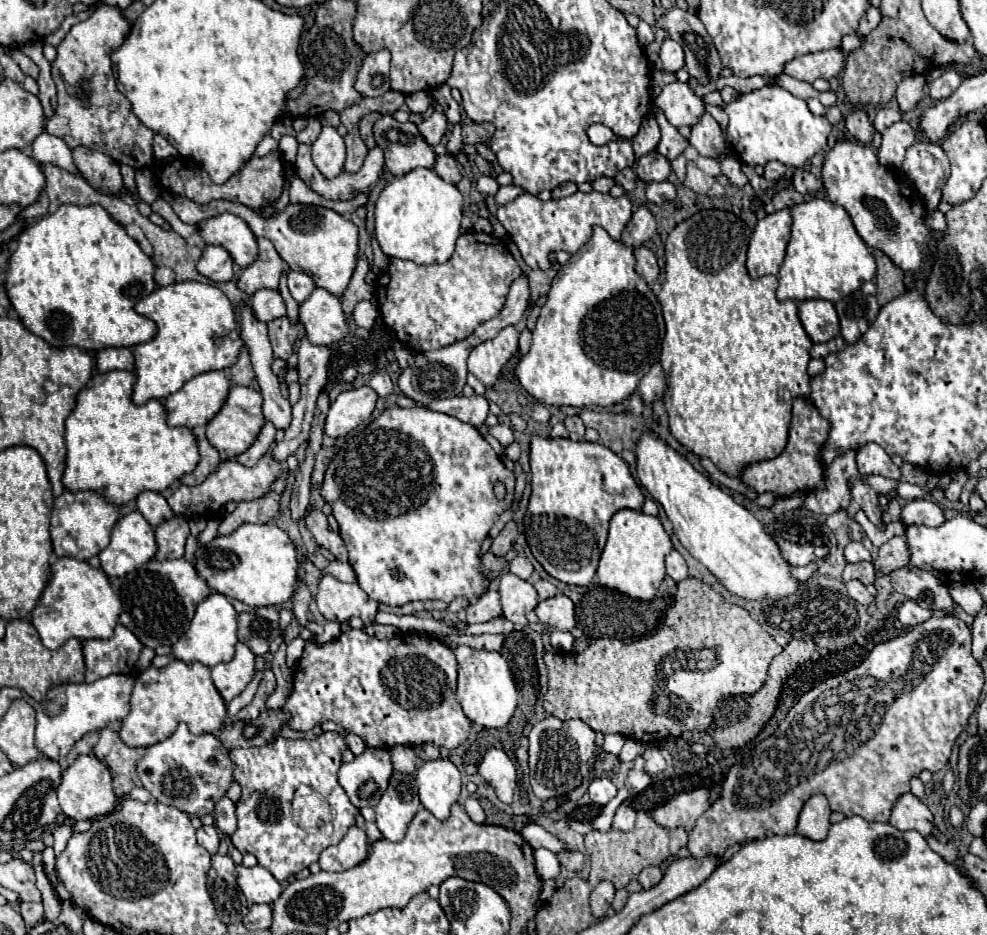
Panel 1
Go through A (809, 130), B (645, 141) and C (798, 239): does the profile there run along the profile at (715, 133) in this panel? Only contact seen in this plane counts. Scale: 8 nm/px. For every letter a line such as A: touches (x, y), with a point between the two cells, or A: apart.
A: touches (727, 140)
B: apart
C: apart

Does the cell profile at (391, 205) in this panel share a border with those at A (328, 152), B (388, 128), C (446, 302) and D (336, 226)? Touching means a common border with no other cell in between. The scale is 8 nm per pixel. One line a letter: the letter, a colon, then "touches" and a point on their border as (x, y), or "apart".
A: apart
B: touches (412, 170)
C: touches (429, 264)
D: apart

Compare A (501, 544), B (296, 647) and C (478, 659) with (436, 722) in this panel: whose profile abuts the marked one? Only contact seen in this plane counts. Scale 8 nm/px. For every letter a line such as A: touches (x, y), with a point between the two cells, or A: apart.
A: apart
B: touches (300, 656)
C: touches (456, 690)

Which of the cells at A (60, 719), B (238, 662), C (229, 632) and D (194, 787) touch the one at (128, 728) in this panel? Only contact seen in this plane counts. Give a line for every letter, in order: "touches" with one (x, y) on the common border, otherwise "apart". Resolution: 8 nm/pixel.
A: touches (129, 701)
B: touches (216, 688)
C: touches (191, 662)
D: touches (175, 730)

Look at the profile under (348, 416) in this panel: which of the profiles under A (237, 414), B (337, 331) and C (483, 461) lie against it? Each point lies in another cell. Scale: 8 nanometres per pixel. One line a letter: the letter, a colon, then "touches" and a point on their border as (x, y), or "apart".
A: apart
B: apart
C: touches (358, 428)

